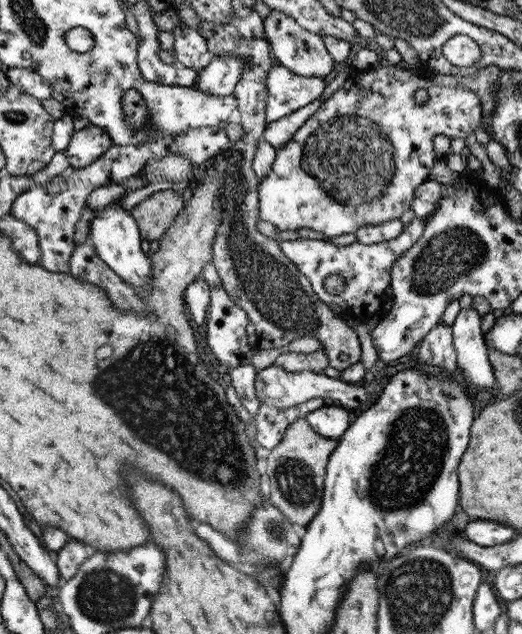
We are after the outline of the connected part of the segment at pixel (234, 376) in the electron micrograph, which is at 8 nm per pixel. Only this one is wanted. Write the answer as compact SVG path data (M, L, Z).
M251 363L248 365L240 365L230 371L232 387L238 394L242 406L250 412L253 418L258 416L260 412L261 402L258 401L255 393L256 373L258 371Z

